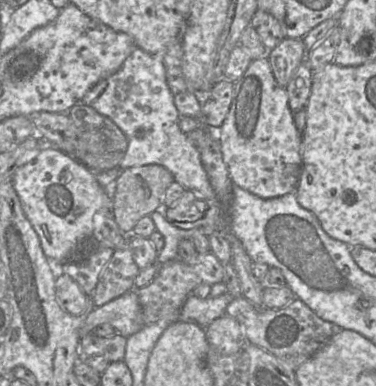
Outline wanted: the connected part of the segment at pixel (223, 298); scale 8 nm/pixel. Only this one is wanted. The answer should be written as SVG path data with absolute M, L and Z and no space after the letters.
M228 292L205 299L190 294L181 309L179 320L207 328L215 319L226 314L226 308L233 299Z

